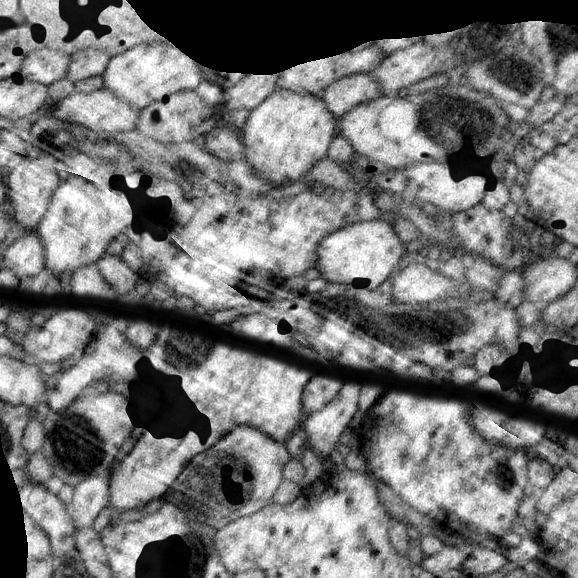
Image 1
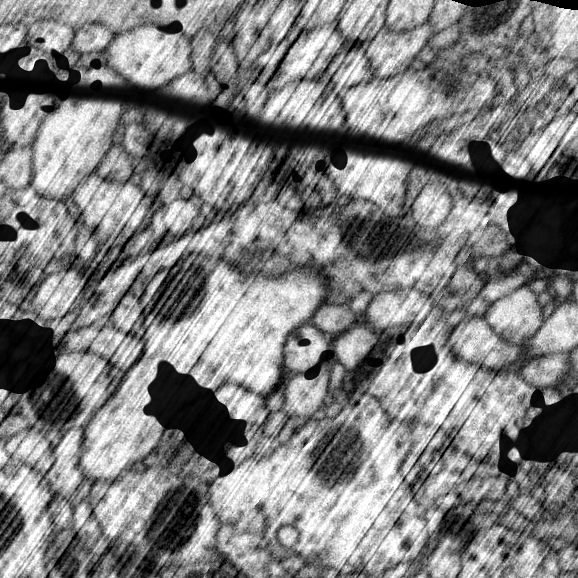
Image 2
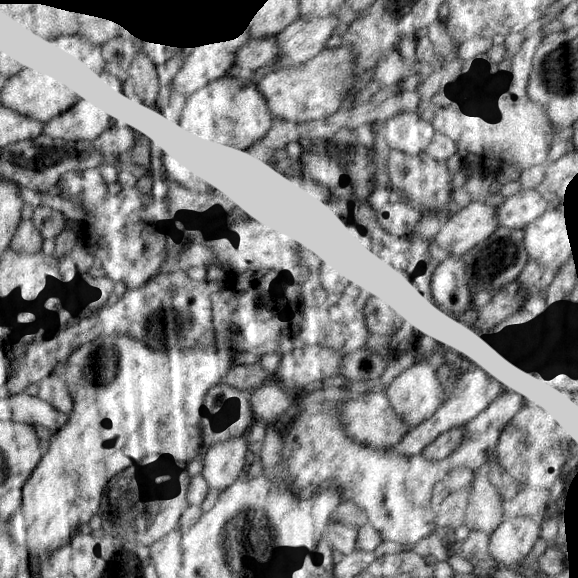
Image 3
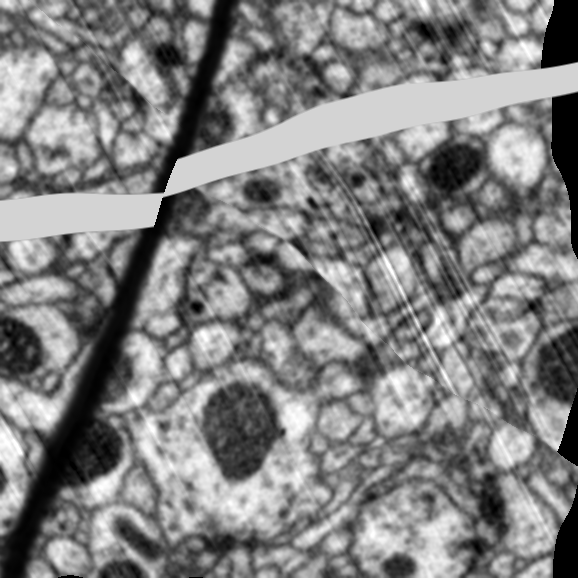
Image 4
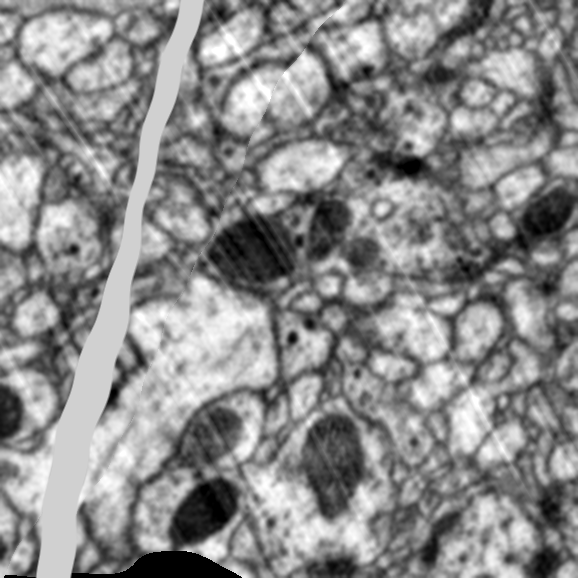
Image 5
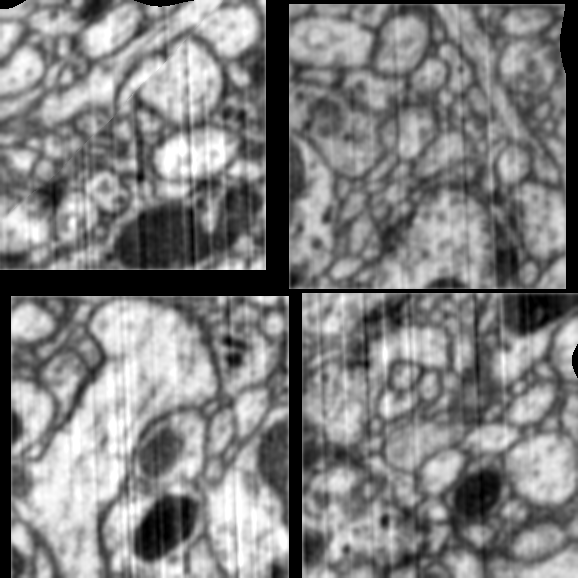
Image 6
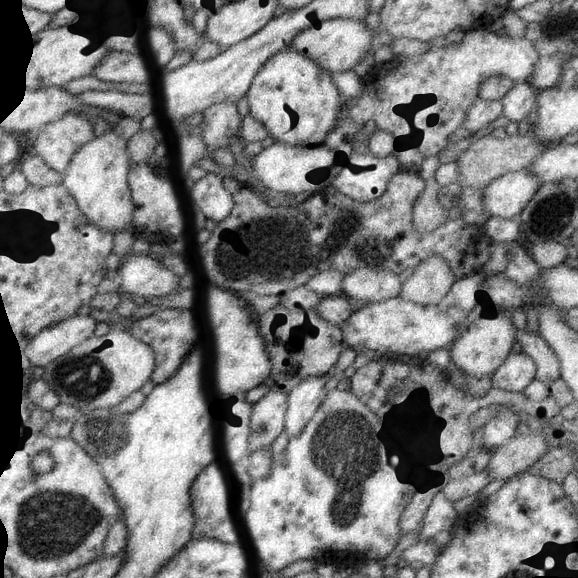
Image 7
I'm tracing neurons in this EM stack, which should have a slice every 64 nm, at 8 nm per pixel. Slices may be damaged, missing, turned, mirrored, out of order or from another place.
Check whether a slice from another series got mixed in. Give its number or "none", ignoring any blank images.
none

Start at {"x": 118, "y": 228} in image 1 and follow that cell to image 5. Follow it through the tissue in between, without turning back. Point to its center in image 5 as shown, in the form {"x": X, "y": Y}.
{"x": 9, "y": 209}

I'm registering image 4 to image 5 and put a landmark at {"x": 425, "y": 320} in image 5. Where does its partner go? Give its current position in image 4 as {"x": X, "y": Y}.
{"x": 332, "y": 270}

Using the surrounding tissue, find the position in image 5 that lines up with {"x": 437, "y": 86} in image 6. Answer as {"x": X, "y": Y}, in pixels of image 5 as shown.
{"x": 497, "y": 384}

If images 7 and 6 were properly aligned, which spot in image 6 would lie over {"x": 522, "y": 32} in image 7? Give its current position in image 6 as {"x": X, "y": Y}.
{"x": 427, "y": 318}

